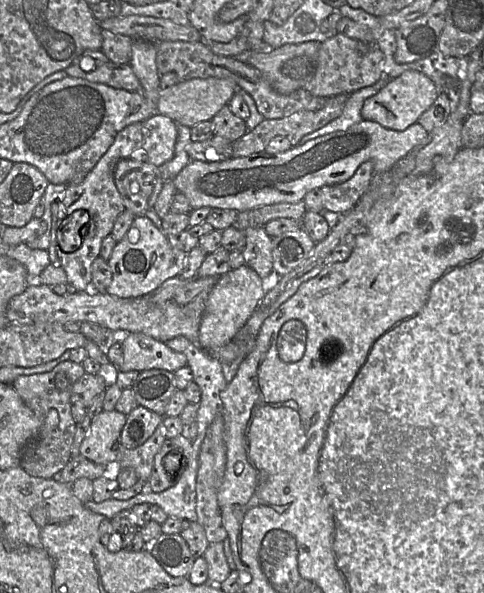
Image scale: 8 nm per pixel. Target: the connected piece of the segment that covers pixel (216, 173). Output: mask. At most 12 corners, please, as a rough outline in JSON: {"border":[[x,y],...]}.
{"border":[[362,119],[285,152],[191,160],[192,210],[296,203],[365,161],[389,171],[428,132]]}

